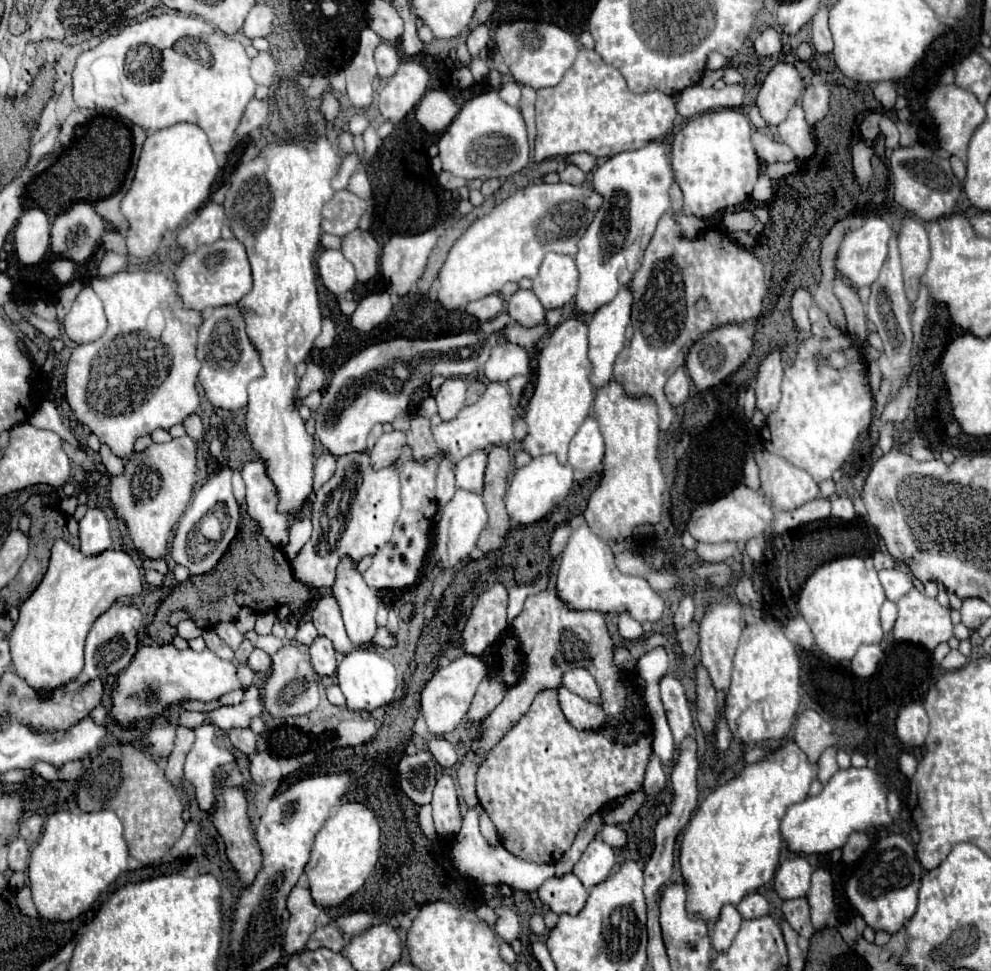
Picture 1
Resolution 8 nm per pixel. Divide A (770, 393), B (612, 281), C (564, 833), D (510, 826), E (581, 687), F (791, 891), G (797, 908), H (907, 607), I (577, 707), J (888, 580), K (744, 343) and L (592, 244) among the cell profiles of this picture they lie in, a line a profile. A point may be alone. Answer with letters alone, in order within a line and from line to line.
A
B L
C D
E
F
G
H
I
J
K

